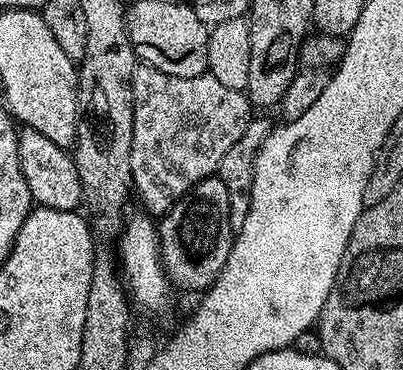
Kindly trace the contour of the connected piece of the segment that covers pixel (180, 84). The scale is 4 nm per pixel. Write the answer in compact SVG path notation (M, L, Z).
M141 63L133 73L133 134L131 135L131 175L133 189L141 196L144 212L164 215L169 208L192 191L204 177L214 176L221 166L223 155L235 147L235 143L247 131L251 120L249 98L240 89L223 87L219 79L192 77L179 79L175 75L163 75L155 67Z

